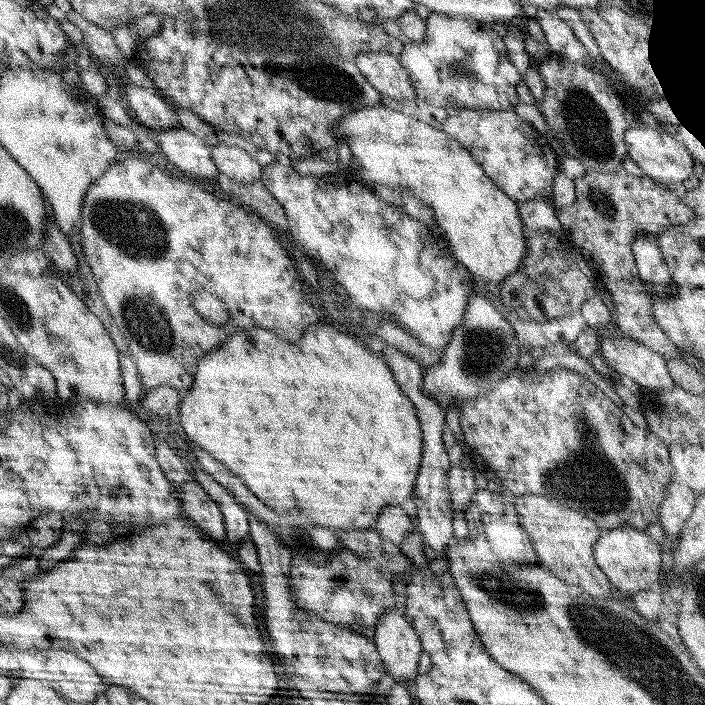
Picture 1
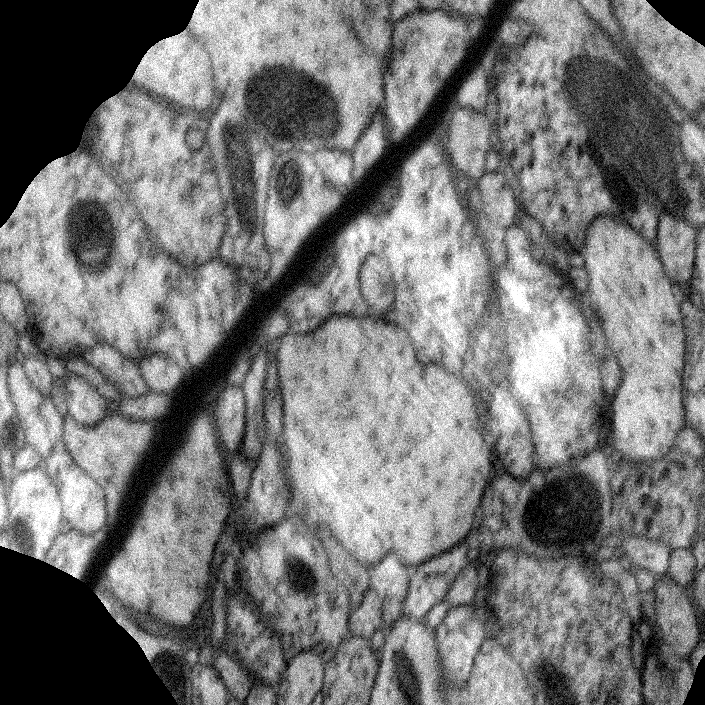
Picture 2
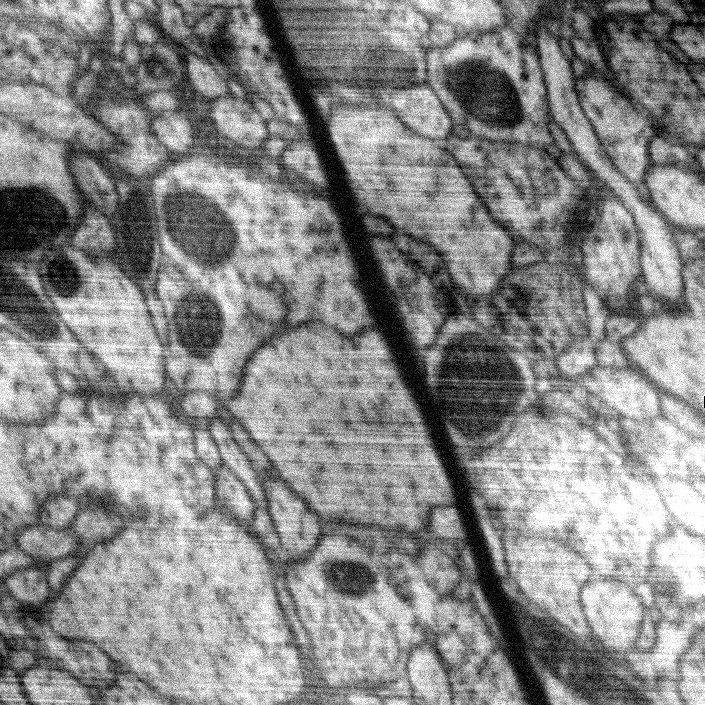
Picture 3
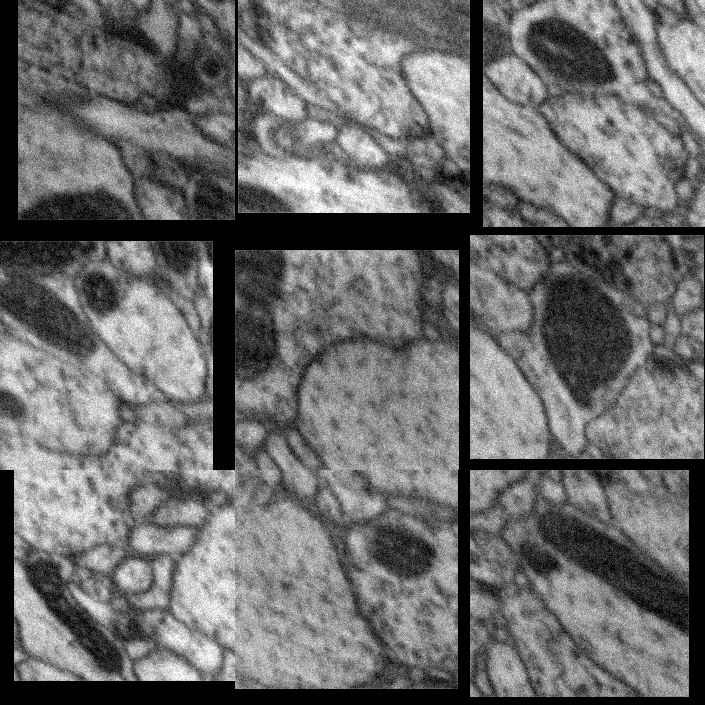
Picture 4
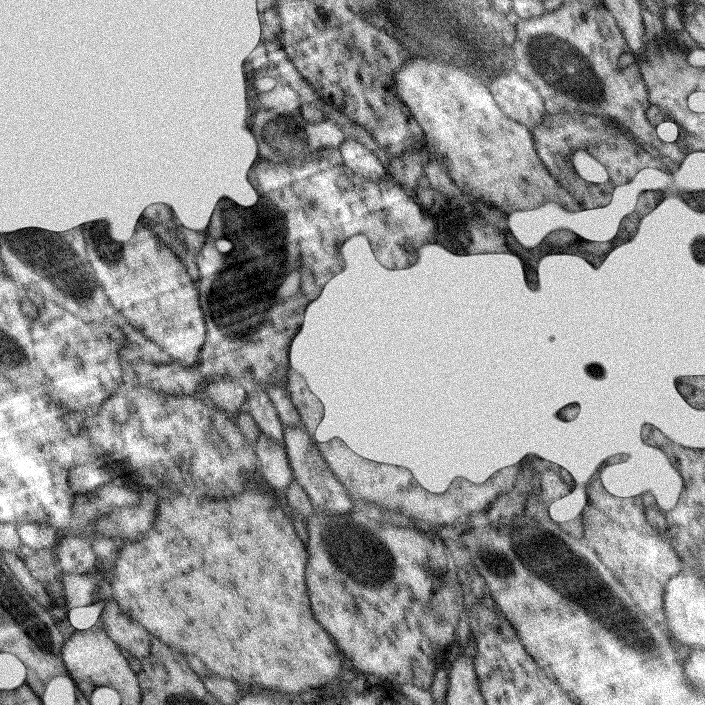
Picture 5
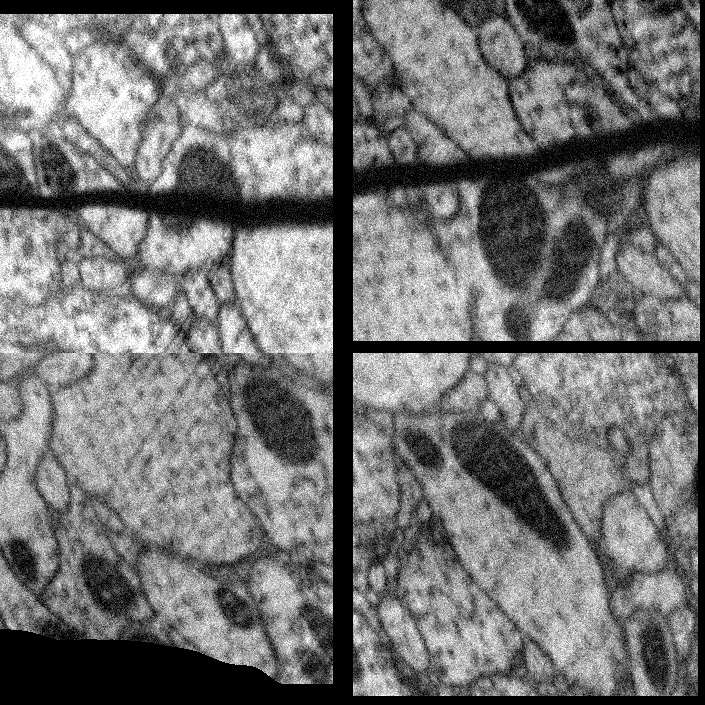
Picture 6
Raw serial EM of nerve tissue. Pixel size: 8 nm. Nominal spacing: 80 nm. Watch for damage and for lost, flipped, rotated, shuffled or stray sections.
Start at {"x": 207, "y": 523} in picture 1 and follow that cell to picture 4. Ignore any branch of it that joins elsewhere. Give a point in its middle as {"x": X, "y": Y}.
{"x": 301, "y": 477}

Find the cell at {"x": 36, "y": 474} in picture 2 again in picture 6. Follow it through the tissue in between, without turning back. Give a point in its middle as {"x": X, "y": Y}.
{"x": 17, "y": 514}

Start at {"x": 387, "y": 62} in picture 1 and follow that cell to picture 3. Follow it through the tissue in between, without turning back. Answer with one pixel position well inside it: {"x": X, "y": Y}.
{"x": 417, "y": 104}

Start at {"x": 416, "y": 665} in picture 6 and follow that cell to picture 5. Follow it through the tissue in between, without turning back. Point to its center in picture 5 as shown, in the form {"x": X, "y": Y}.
{"x": 463, "y": 700}

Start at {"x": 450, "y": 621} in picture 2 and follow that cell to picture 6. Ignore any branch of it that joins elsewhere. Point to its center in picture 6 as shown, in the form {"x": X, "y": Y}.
{"x": 502, "y": 390}

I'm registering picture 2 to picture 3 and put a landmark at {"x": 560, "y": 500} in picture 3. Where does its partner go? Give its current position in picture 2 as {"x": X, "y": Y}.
{"x": 558, "y": 654}

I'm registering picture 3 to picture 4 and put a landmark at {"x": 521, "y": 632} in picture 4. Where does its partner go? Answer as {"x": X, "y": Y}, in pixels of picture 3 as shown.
{"x": 458, "y": 656}

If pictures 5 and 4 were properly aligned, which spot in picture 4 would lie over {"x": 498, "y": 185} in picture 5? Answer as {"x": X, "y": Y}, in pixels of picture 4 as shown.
{"x": 516, "y": 175}

